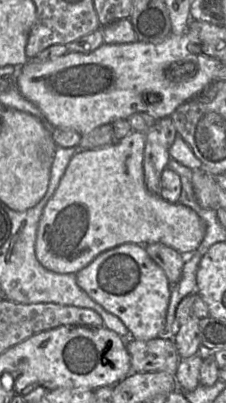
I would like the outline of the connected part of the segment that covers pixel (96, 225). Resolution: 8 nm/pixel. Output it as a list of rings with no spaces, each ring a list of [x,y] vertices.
[[[131,131],[116,144],[77,149],[39,221],[35,254],[43,267],[55,273],[76,274],[103,251],[126,242],[141,245],[161,242],[180,253],[194,252],[199,247],[206,226],[197,212],[178,202],[170,203],[146,187],[143,170],[145,135]]]

